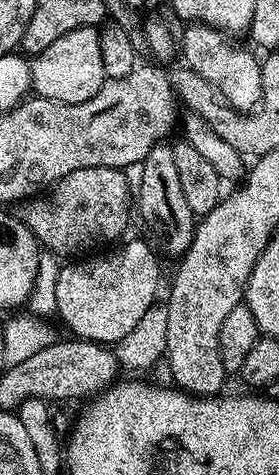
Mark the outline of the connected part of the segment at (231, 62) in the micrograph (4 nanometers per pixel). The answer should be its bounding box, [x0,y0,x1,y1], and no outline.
[181,22,263,112]

